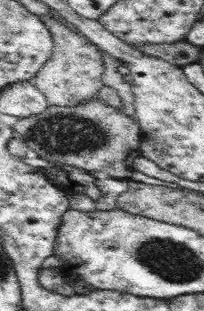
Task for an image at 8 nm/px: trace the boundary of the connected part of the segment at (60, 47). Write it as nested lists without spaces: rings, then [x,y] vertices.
[[[40,16],[40,19],[48,25],[48,30],[52,31],[52,56],[29,82],[39,88],[48,104],[52,106],[66,107],[85,104],[86,101],[94,98],[100,88],[104,86],[102,83],[104,60],[101,48],[82,34],[72,31],[54,17]]]

